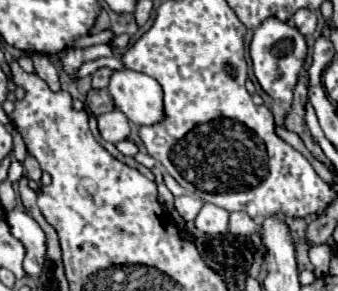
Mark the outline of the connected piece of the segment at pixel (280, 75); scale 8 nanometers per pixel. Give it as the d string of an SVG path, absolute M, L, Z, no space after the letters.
M276 18L264 20L254 30L254 36L252 36L252 42L250 42L252 70L254 70L254 76L260 82L262 90L276 100L292 104L294 86L298 82L300 70L304 68L306 52L308 52L306 38L296 30L296 26L290 26L288 22L282 22L282 20L276 20Z

